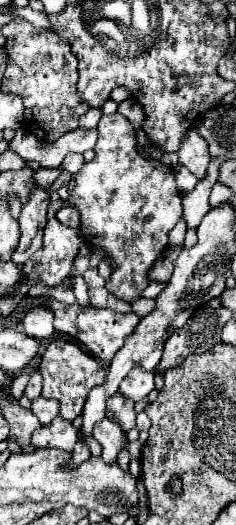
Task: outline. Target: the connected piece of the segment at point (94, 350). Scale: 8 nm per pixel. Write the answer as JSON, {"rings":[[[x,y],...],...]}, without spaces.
{"rings":[[[47,299],[45,301],[45,307],[53,313],[53,325],[57,329],[57,333],[63,333],[63,335],[69,335],[73,337],[75,341],[79,341],[83,347],[87,347],[91,351],[91,355],[101,361],[103,365],[109,365],[109,361],[113,359],[113,355],[121,349],[125,337],[129,333],[133,333],[133,329],[137,327],[137,321],[139,317],[135,313],[117,313],[117,311],[111,311],[111,309],[97,309],[97,307],[81,307],[79,303],[73,303],[73,305],[65,305],[65,303],[59,303],[55,299]]]}

